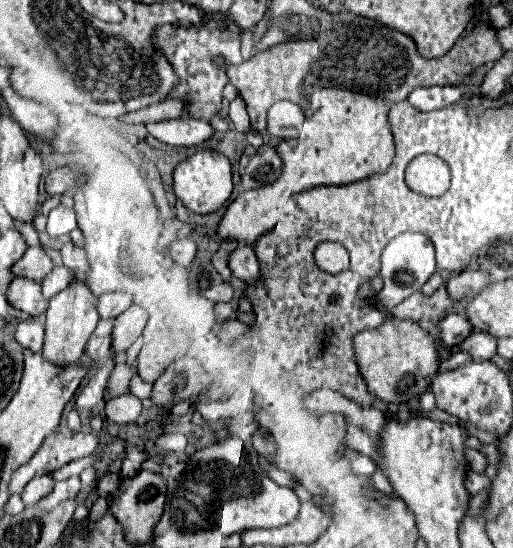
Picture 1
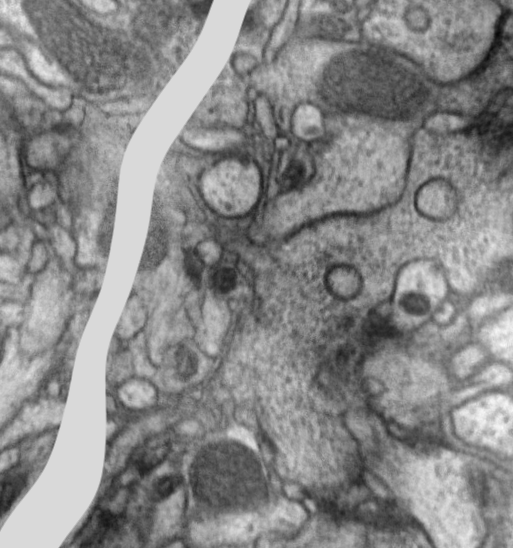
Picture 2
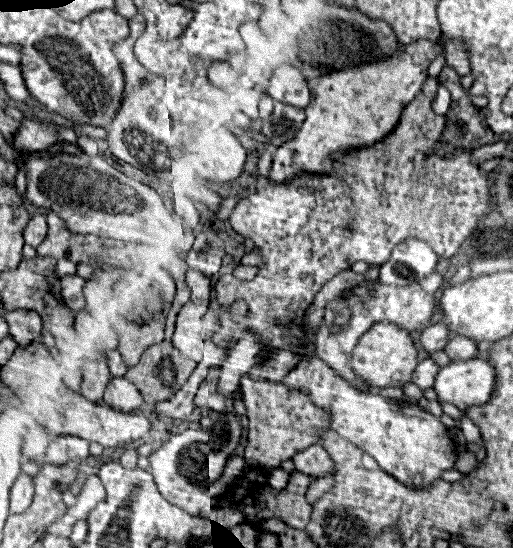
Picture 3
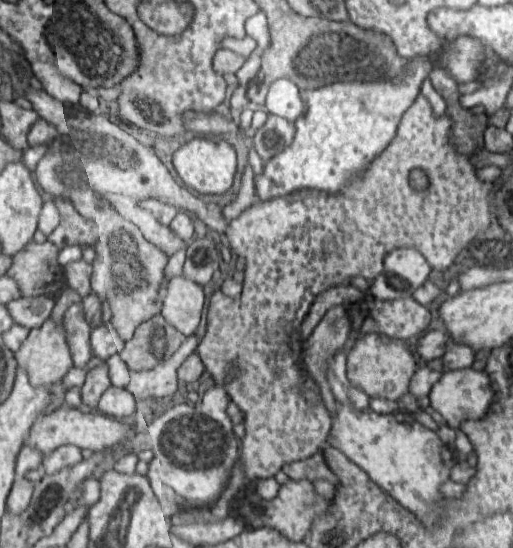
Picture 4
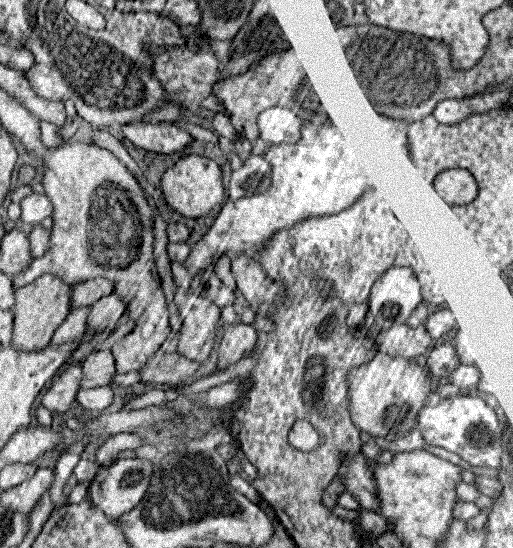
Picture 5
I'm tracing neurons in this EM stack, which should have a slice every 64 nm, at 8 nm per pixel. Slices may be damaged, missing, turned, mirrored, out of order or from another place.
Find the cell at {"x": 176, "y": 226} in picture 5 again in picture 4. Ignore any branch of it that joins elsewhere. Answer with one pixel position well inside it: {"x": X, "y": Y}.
{"x": 165, "y": 213}

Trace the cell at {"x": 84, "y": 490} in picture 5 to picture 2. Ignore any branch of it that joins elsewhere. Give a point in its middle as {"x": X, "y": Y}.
{"x": 117, "y": 504}

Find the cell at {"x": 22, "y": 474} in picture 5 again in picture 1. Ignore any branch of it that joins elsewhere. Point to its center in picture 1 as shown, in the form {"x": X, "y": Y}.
{"x": 41, "y": 486}

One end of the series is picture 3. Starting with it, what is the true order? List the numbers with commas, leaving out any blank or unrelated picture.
3, 4, 2, 1, 5

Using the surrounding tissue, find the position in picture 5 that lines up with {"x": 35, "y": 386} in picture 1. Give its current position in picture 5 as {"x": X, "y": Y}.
{"x": 1, "y": 379}

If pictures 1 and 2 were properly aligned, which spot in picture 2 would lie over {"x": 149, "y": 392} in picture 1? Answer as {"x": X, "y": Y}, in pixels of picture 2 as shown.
{"x": 162, "y": 377}

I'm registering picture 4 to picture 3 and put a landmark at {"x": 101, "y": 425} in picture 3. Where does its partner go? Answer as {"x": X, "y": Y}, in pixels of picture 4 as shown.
{"x": 95, "y": 432}

